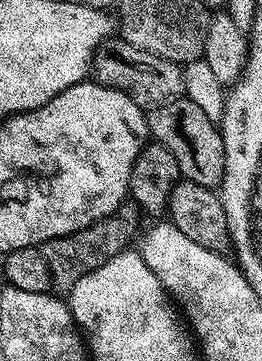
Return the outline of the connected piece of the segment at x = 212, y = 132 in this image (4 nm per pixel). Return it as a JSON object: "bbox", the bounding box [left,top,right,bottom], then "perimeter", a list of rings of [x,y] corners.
{"bbox":[146,98,225,189],"perimeter":[[[176,98],[167,101],[166,104],[154,105],[146,113],[147,131],[158,143],[165,146],[165,150],[169,150],[169,154],[173,154],[173,158],[177,158],[177,166],[182,179],[192,180],[201,186],[214,189],[216,185],[222,181],[223,171],[225,170],[225,146],[223,145],[223,133],[217,127],[217,124],[209,120],[201,107],[196,102],[188,98]]]}

